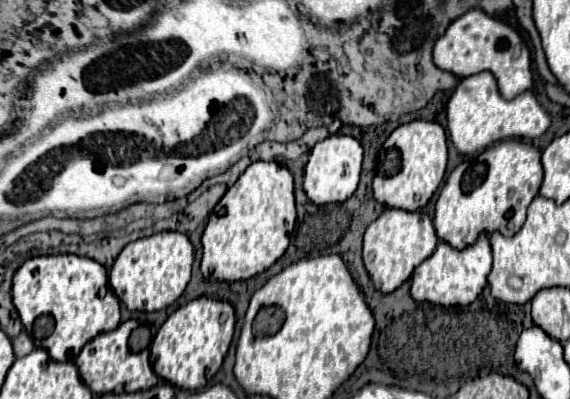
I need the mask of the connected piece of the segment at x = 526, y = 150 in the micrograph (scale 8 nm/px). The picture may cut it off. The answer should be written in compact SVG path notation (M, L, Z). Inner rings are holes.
M521 140L497 142L485 152L465 158L447 176L435 204L433 226L439 240L463 250L477 242L479 234L501 230L503 236L515 236L523 226L527 206L537 196L543 180L539 158L539 150Z

